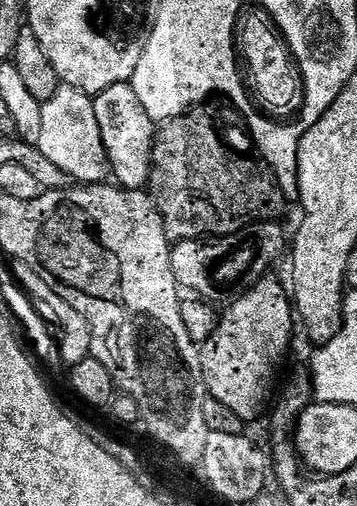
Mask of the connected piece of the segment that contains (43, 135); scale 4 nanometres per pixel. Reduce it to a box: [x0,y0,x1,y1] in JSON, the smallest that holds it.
[35,84,110,184]

